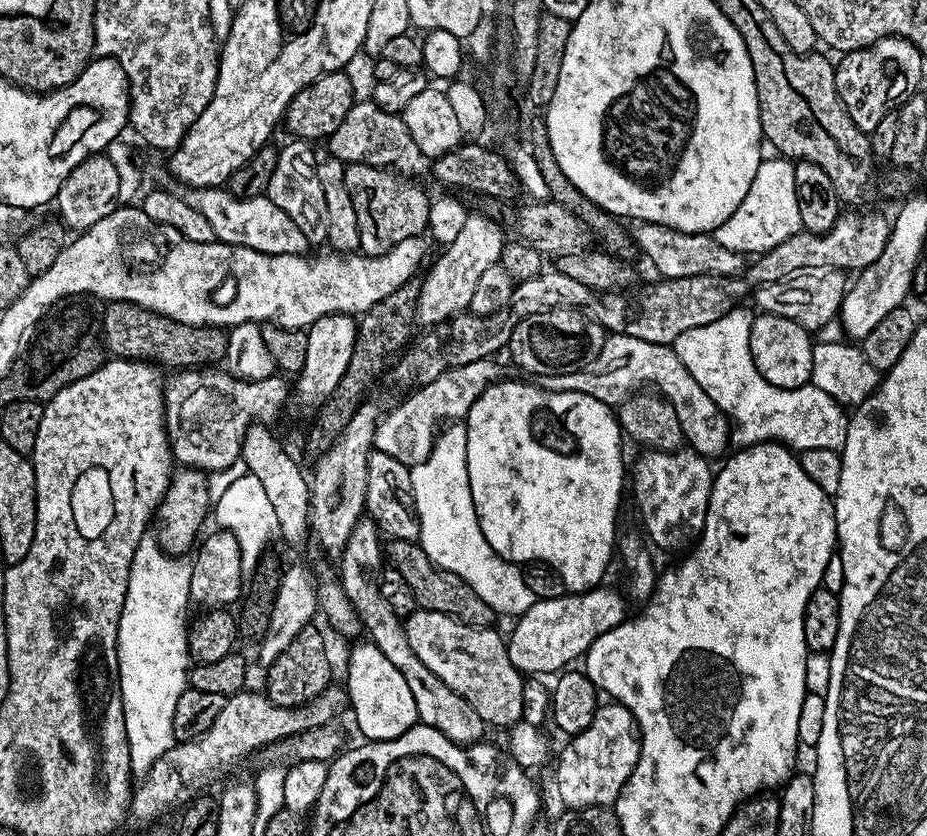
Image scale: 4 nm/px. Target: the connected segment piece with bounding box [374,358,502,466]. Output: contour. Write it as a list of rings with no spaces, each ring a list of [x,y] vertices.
[[[492,358],[466,362],[466,366],[446,370],[430,383],[409,391],[405,395],[409,396],[397,408],[381,415],[380,423],[376,425],[375,451],[390,454],[390,458],[398,458],[398,462],[409,466],[421,464],[431,454],[441,425],[445,422],[463,421],[470,406],[474,406],[474,402],[487,390],[488,385],[501,379],[502,372],[496,362]]]

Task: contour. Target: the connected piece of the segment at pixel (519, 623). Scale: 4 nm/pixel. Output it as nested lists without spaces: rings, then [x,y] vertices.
[[[597,586],[588,592],[573,592],[558,598],[536,599],[515,621],[512,640],[507,641],[510,662],[522,674],[559,673],[581,659],[602,634],[626,619],[624,600],[612,588]]]

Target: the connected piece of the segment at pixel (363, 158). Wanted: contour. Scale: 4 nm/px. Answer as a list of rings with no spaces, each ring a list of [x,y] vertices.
[[[371,98],[357,99],[353,103],[350,114],[342,121],[342,126],[334,130],[334,134],[326,141],[327,151],[344,161],[345,165],[369,164],[375,168],[396,166],[413,147],[410,130],[406,130],[403,115],[382,110]]]

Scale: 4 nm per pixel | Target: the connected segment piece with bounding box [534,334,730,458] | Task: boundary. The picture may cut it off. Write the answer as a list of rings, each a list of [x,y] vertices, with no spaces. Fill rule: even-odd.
[[[612,334],[605,339],[602,350],[598,350],[598,358],[594,358],[594,362],[590,362],[590,366],[586,366],[574,374],[537,376],[534,383],[538,387],[545,388],[551,392],[581,392],[582,394],[590,394],[590,398],[598,398],[598,402],[609,406],[619,406],[629,396],[637,395],[645,386],[651,386],[659,395],[667,400],[670,407],[674,410],[674,414],[678,414],[678,422],[682,426],[687,447],[691,451],[705,458],[713,458],[712,456],[720,455],[720,457],[723,457],[729,451],[728,428],[730,432],[730,421],[728,417],[713,402],[710,394],[706,394],[703,384],[698,383],[696,377],[690,374],[690,370],[686,366],[682,366],[680,353],[674,351],[667,344],[642,342],[642,338],[630,338],[629,336]]]

